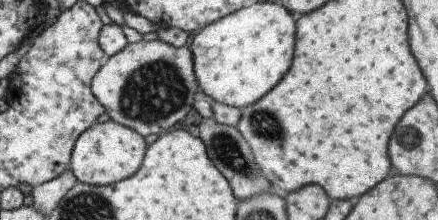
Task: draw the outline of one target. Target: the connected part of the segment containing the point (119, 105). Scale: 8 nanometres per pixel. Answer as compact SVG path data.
M161 40L129 43L99 66L90 91L109 120L145 135L159 135L177 125L192 108L198 89L187 46L174 47Z

